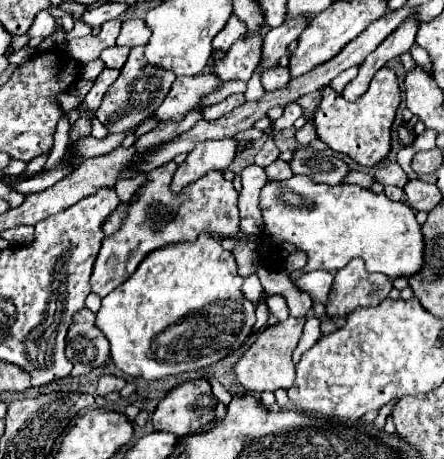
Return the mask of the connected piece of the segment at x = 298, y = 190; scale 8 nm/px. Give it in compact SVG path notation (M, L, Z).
M291 176L289 180L281 182L267 182L261 190L261 212L265 222L265 236L271 244L281 246L283 242L295 244L299 250L307 252L307 265L289 275L290 281L296 285L297 279L311 270L327 270L337 272L351 262L351 258L361 258L365 262L367 272L379 272L389 278L411 278L423 270L423 250L425 240L419 222L415 220L413 210L405 202L393 202L385 194L373 194L361 186L327 186L315 184L307 180L307 176Z

